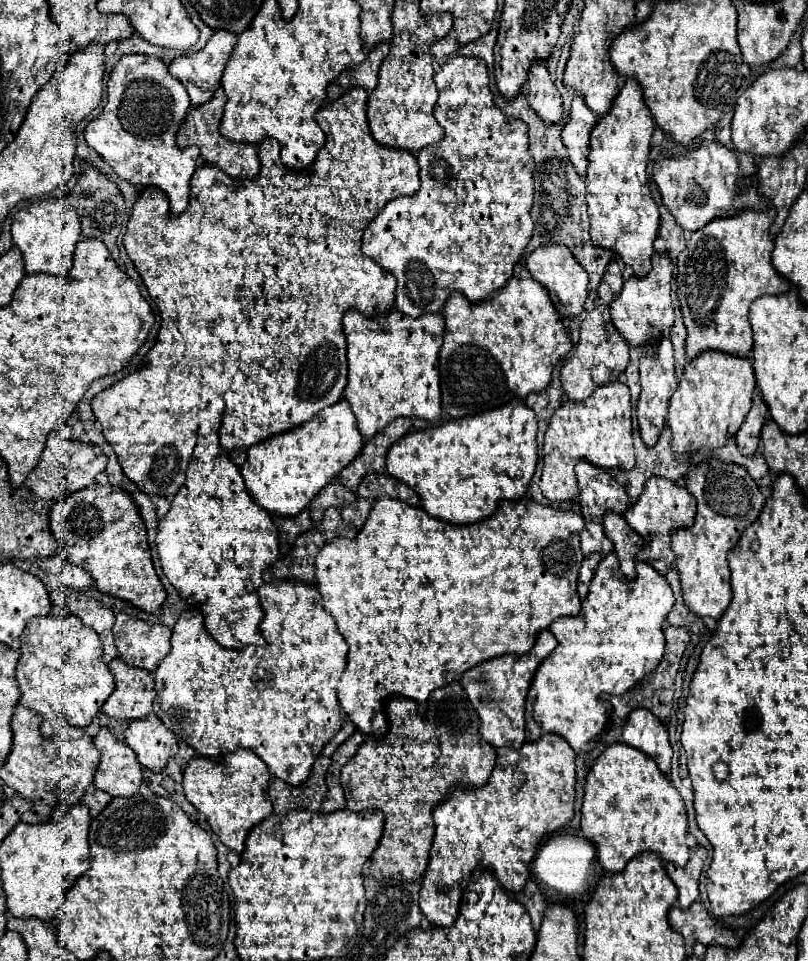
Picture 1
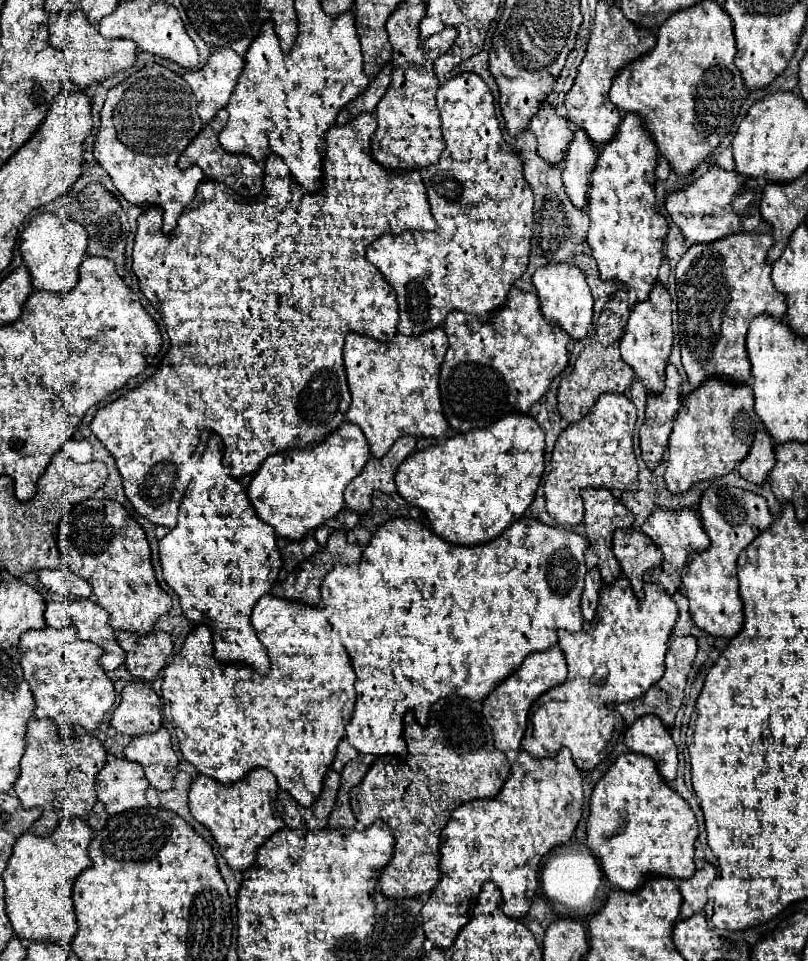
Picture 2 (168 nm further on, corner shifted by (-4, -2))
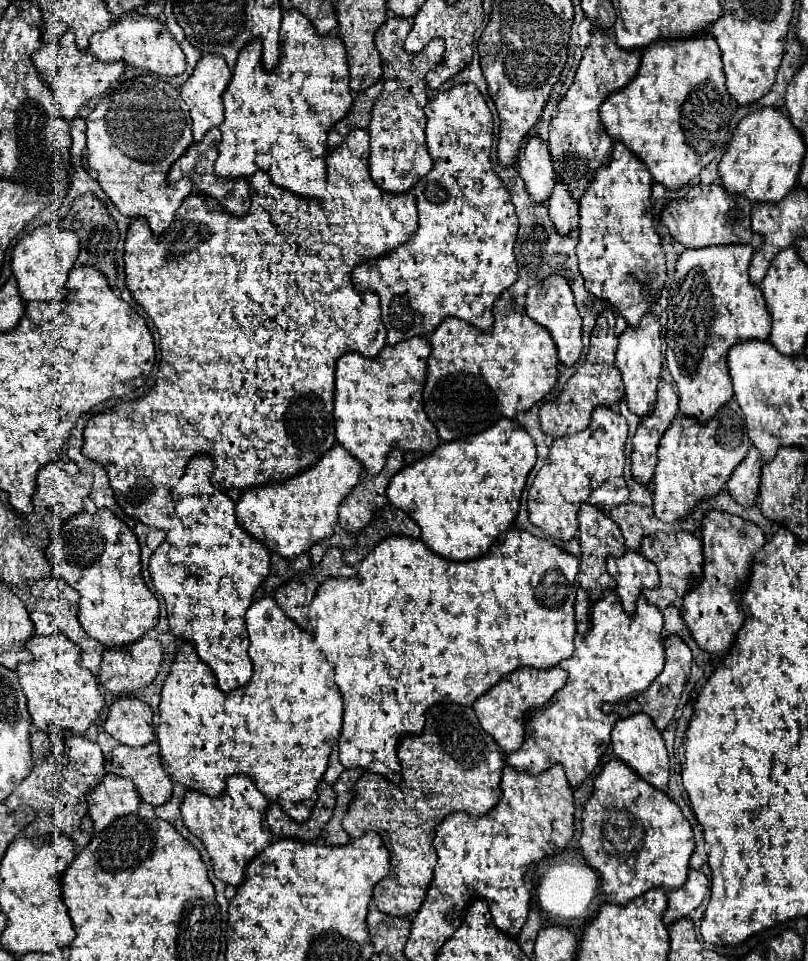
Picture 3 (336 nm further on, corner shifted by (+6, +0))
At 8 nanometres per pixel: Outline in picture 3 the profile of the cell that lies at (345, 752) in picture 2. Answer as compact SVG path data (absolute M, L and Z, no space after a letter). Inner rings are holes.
M337 749L331 753L331 759L329 759L329 767L327 767L327 773L325 773L325 781L329 783L329 785L333 785L337 779L339 779L339 775L345 771L345 767L341 765L341 761L339 761L339 755L337 755Z

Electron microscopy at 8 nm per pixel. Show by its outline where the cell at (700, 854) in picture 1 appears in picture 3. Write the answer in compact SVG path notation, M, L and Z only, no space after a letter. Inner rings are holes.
M691 869L685 885L669 891L669 907L663 917L665 925L669 927L679 919L689 917L689 913L695 911L703 903L707 887L709 887L709 879L701 871Z

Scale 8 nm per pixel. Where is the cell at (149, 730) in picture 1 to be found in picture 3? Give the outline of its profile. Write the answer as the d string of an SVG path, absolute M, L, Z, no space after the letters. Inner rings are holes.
M157 743L145 747L117 745L113 749L109 771L119 777L129 777L135 783L141 801L151 807L163 805L173 793L173 783L165 777L167 773L163 771Z

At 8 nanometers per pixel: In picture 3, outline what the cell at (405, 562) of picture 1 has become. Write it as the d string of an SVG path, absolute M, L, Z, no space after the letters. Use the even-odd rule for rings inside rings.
M511 529L497 537L497 541L491 545L489 553L481 559L455 563L447 561L419 541L411 537L389 537L381 541L361 563L359 573L351 579L327 579L315 599L309 605L309 633L313 635L315 647L325 655L325 659L335 669L335 683L343 695L345 713L343 713L343 729L339 737L339 761L351 769L361 767L369 773L379 773L391 783L401 783L401 765L397 759L397 743L403 735L417 735L423 731L425 723L425 711L439 703L455 703L455 705L473 705L477 697L481 697L485 691L489 691L493 685L497 685L505 675L513 673L519 667L535 667L535 669L551 669L559 665L563 659L573 655L573 637L575 637L575 579L579 571L579 561L565 553L561 547L551 543L549 539L533 537L527 531Z

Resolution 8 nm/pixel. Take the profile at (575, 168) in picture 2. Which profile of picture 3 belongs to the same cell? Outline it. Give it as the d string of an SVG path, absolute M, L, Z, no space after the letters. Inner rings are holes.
M561 181L555 183L553 195L547 199L547 207L549 207L549 217L551 217L553 225L557 227L557 233L569 235L577 229L579 209L577 209L577 203L573 201L573 197L569 195L569 191L565 189L565 185Z

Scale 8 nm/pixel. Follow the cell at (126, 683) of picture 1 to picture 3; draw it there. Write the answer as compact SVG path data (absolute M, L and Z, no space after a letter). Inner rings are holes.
M119 699L111 705L105 731L123 745L141 747L155 741L151 707L139 699Z

